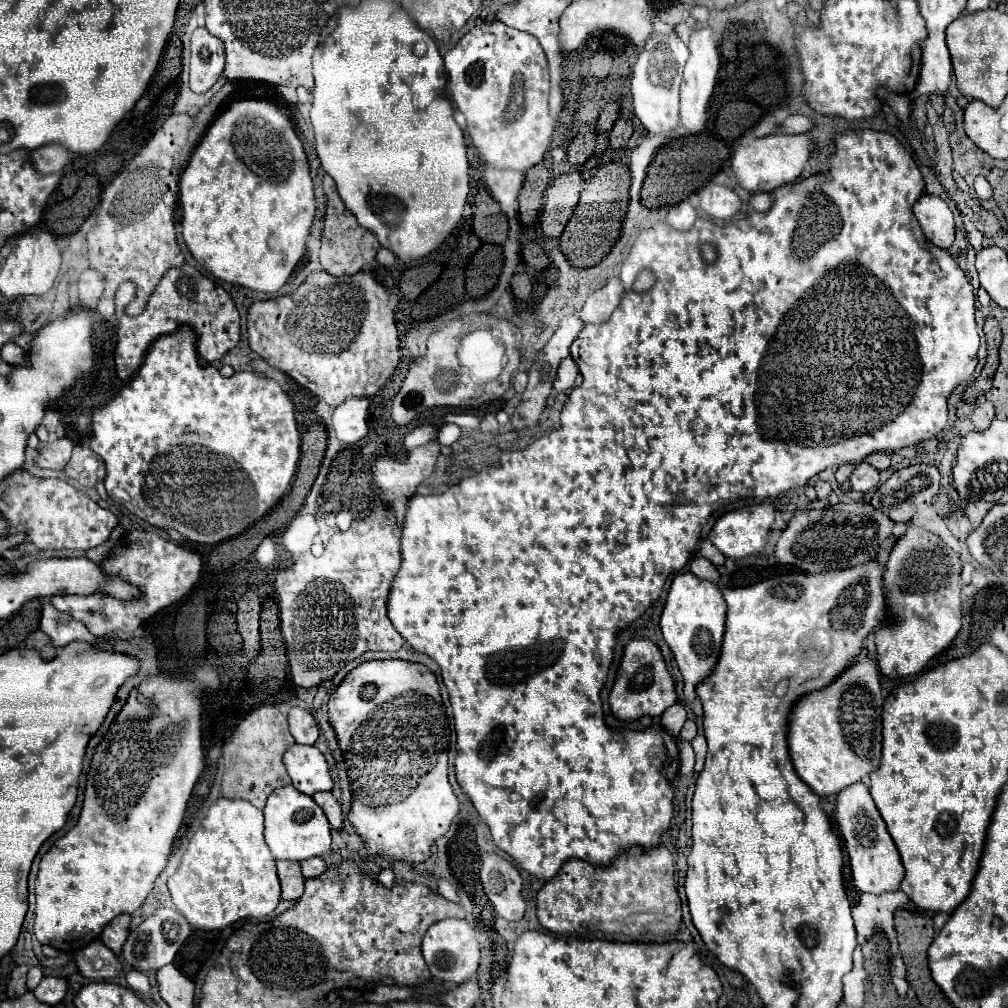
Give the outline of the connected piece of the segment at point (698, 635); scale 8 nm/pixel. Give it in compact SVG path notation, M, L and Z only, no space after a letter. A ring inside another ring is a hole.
M690 571L678 573L674 577L660 617L660 629L684 677L686 705L692 703L696 697L696 689L694 689L696 683L708 677L708 673L712 673L712 665L716 663L722 645L724 621L726 621L726 601L714 583L700 579Z

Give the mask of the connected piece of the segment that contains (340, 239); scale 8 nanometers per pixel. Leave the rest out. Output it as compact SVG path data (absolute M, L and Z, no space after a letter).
M324 175L322 179L322 187L324 187L324 193L326 193L326 217L324 217L324 233L322 233L322 239L326 245L322 245L320 249L320 263L322 267L332 273L334 277L340 277L340 275L352 275L352 273L358 273L360 269L368 269L374 265L374 257L376 257L376 251L380 249L380 243L376 239L374 233L370 233L368 229L360 227L356 217L344 207L340 195L336 193L336 185L332 181L330 175Z

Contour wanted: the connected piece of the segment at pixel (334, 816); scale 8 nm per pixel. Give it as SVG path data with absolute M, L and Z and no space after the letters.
M320 791L320 793L314 793L312 799L322 807L322 811L326 813L332 829L340 829L342 827L342 811L340 811L340 805L338 801L332 797L332 793L328 791Z

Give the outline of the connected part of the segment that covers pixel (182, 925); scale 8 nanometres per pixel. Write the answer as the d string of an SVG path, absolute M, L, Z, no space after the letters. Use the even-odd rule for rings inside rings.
M156 909L134 931L130 931L122 947L122 959L138 971L158 971L160 967L174 961L176 953L180 951L188 935L190 935L190 925L176 909Z

